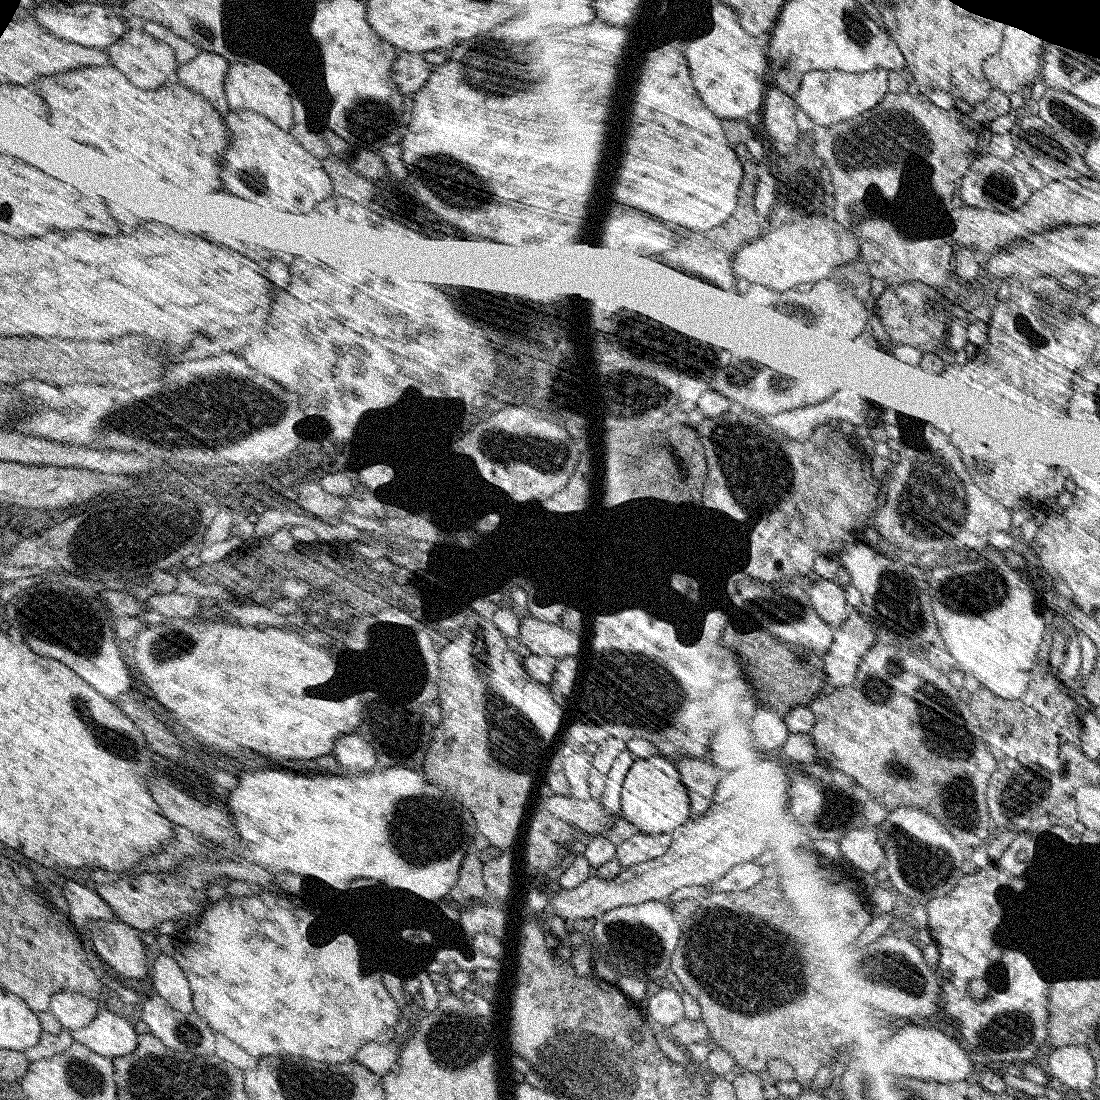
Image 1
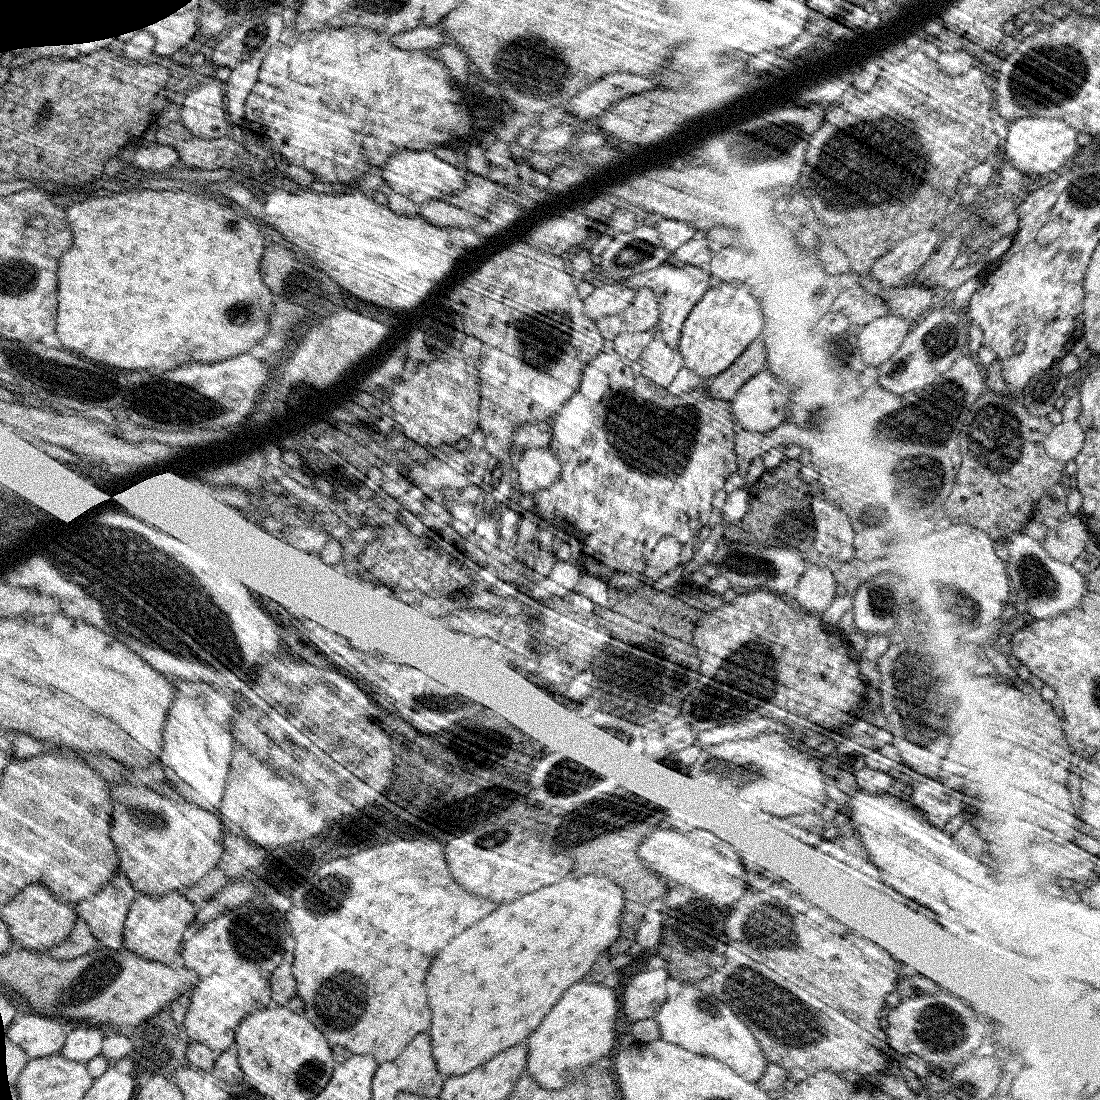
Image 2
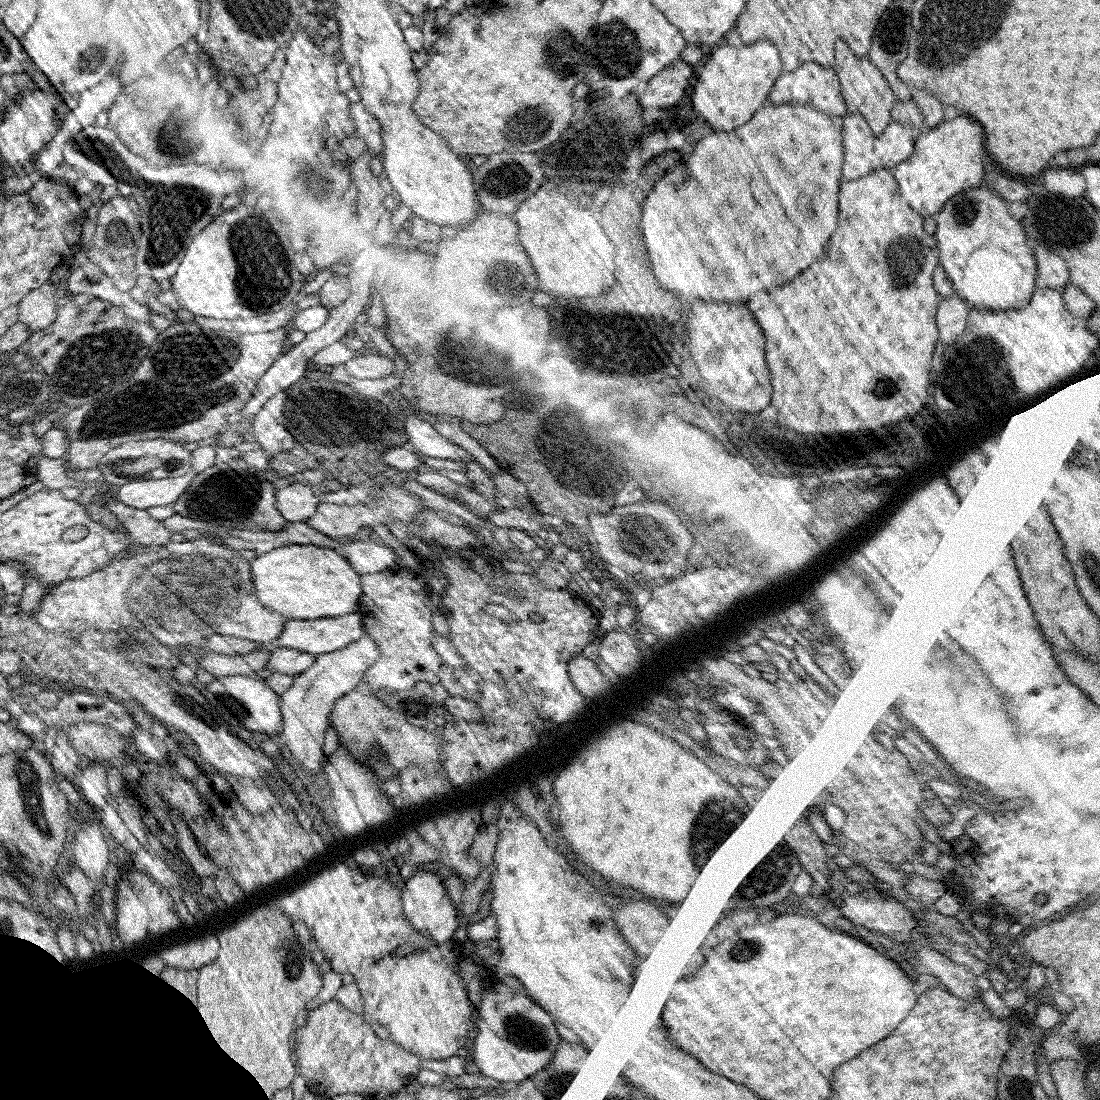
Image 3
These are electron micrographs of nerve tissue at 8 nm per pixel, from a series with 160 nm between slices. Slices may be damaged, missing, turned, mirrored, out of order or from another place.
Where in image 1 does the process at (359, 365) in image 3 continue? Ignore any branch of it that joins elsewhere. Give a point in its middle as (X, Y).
(826, 598)

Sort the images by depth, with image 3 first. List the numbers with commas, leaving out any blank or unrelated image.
3, 2, 1

